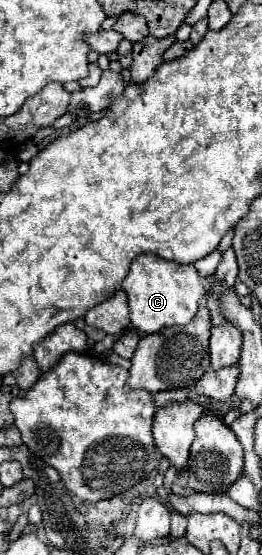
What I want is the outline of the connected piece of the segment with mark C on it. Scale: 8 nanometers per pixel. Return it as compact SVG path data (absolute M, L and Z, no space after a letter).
M138 255L130 265L126 279L122 281L122 289L128 295L130 323L142 333L154 333L164 327L186 325L196 315L200 299L206 295L202 277L194 265L164 261L156 255Z

